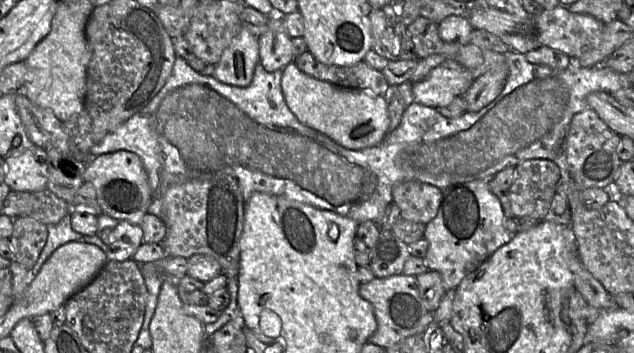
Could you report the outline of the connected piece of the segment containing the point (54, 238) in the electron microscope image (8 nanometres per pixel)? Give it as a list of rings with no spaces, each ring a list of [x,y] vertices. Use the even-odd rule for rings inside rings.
[[[67,214],[59,223],[47,226],[48,237],[41,254],[29,273],[29,284],[36,278],[42,266],[50,258],[53,252],[68,242],[84,242],[83,235],[75,232],[71,225],[71,215]]]

